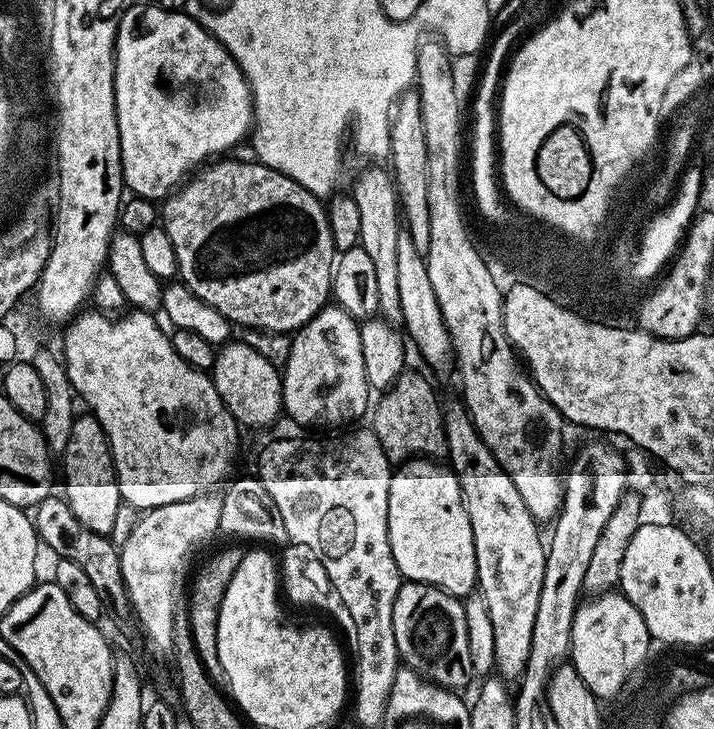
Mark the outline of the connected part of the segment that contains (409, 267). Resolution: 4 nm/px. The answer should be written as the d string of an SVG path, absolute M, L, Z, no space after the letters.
M401 226L398 230L398 295L402 301L402 328L411 347L413 344L420 351L421 358L430 367L437 368L440 372L446 371L448 367L451 369L454 364L452 339L442 318L442 310L438 308L434 286L430 286L428 261L425 253L414 246L414 238L410 238L407 226Z

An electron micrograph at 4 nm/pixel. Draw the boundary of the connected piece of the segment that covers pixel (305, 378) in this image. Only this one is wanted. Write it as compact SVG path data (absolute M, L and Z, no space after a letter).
M325 305L310 323L297 331L293 337L288 360L282 368L281 392L283 411L300 424L308 424L322 418L324 423L338 426L341 425L338 424L340 422L346 422L345 424L356 422L359 421L356 419L367 415L370 408L370 400L368 404L370 389L362 359L360 327L359 323L340 305Z

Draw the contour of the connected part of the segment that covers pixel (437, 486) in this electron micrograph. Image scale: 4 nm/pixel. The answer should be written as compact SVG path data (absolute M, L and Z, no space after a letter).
M417 458L405 460L393 471L388 499L390 550L405 581L413 584L429 584L442 589L443 592L449 592L454 597L467 598L473 595L477 587L474 534L468 511L464 508L458 478L452 473L451 467L441 464L432 458Z

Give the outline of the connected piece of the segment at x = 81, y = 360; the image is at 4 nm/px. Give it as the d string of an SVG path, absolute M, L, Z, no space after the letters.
M99 310L88 311L73 316L63 329L62 361L73 393L92 407L91 415L108 436L121 501L127 507L147 510L215 489L212 487L227 474L236 456L238 425L213 386L211 375L178 358L171 335L160 329L161 321L156 321L151 311L128 310L115 318Z

